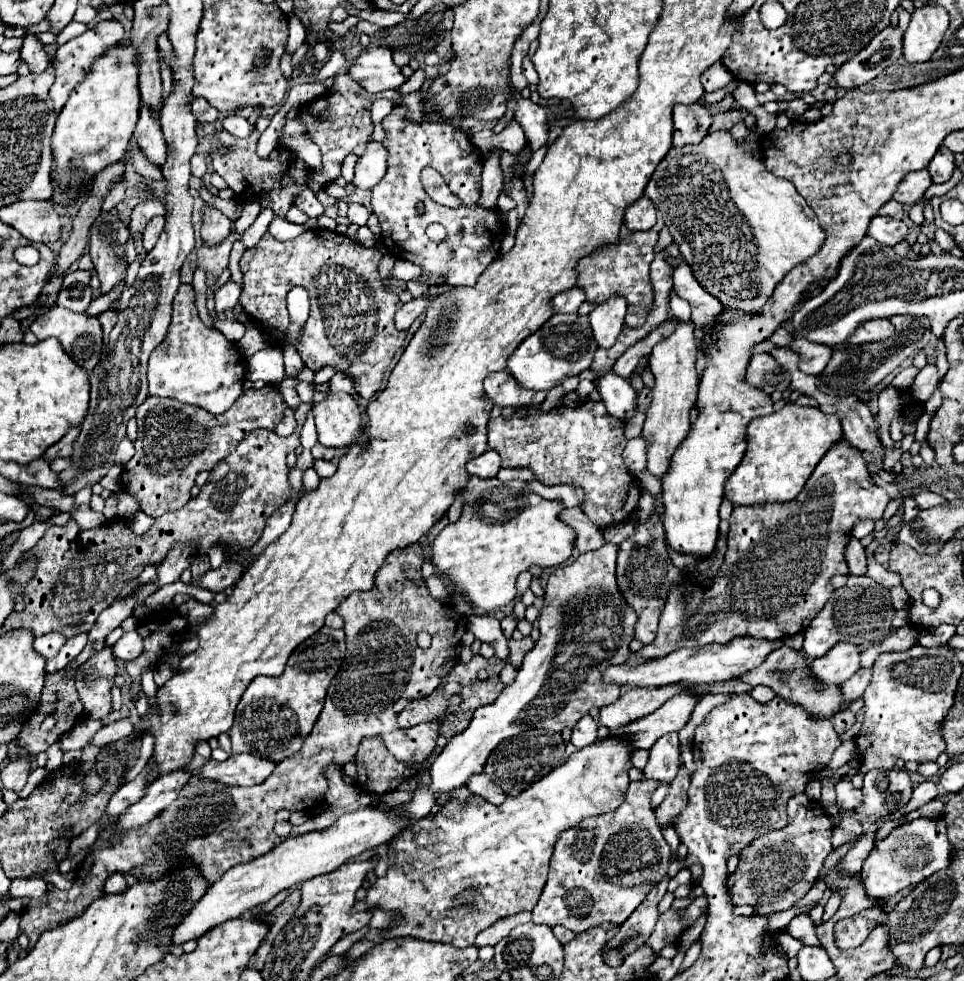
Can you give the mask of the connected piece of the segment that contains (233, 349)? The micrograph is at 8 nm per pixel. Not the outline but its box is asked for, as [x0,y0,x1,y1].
[149,284,245,414]

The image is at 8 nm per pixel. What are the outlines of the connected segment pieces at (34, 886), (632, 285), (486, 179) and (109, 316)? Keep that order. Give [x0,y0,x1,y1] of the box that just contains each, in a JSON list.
[[9,876,47,898],[577,230,659,328],[479,150,503,208],[97,310,117,344]]

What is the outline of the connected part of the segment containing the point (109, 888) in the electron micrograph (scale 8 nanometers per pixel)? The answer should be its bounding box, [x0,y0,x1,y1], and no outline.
[105,874,127,894]

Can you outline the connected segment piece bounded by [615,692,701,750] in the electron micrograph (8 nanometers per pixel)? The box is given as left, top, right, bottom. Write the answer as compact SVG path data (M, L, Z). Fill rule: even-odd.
M681 692L673 698L669 698L653 714L639 718L637 722L631 722L631 726L625 726L623 730L619 730L615 734L635 734L635 742L631 742L631 746L649 750L649 746L655 744L659 736L681 730L689 722L693 708L697 706L699 700L701 700L701 696L695 692Z

